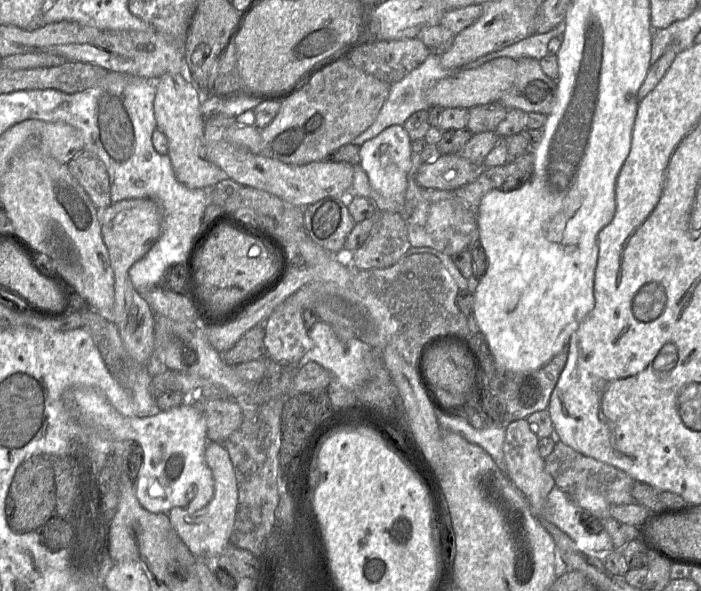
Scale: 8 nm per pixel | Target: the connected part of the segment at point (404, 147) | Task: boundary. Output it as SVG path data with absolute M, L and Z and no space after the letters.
M392 125L359 147L360 167L369 178L372 187L381 195L403 204L411 168L411 139L401 125Z

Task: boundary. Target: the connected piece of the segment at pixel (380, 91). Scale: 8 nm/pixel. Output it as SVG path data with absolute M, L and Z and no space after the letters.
M339 61L328 66L316 73L303 89L282 101L273 121L260 129L263 141L261 154L292 165L328 159L333 151L350 144L373 124L388 97L390 85L357 68L350 61Z

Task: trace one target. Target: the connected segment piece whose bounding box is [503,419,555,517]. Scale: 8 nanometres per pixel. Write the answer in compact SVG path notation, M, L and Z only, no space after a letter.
M526 419L514 420L506 426L503 452L506 462L506 474L512 483L522 492L531 509L538 517L543 517L543 506L555 481L545 469L544 458L539 453L539 437L531 430Z

